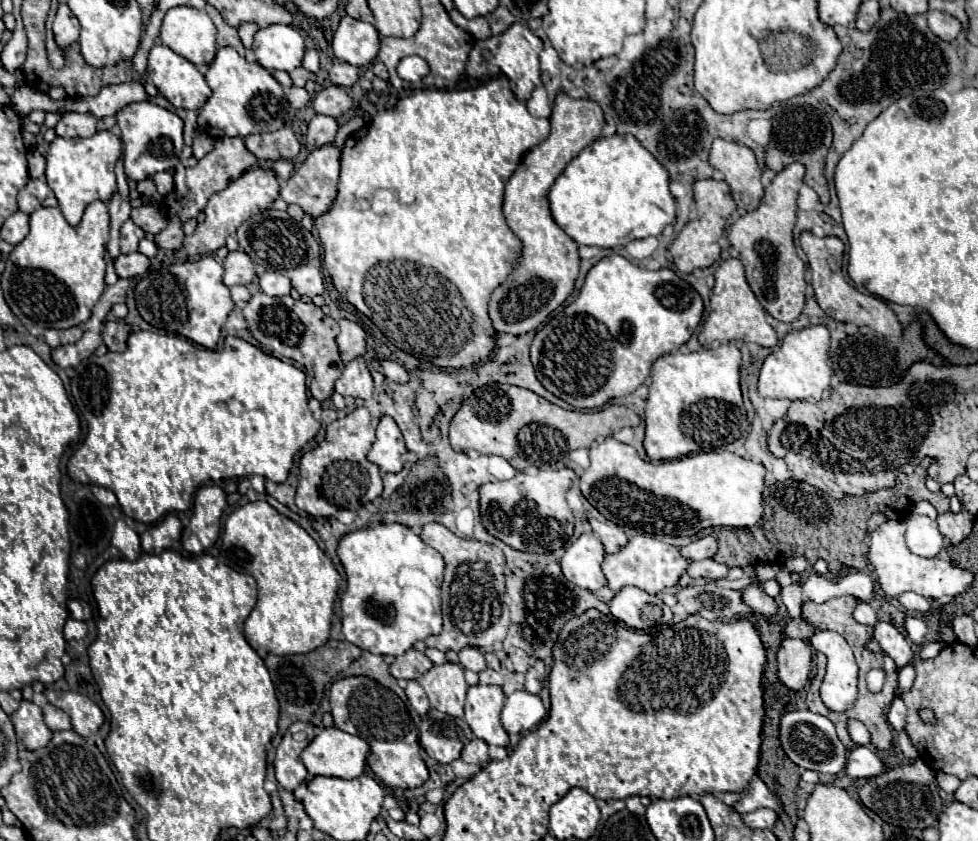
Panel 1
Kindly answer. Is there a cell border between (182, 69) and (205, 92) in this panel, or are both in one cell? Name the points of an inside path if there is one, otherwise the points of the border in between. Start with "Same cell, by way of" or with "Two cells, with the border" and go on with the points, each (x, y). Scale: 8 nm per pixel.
Same cell, by way of (197, 78)

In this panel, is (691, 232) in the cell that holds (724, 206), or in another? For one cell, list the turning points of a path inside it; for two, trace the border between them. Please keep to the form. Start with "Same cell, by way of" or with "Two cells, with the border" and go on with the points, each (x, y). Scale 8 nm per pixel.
Same cell, by way of (714, 218), (702, 237)

